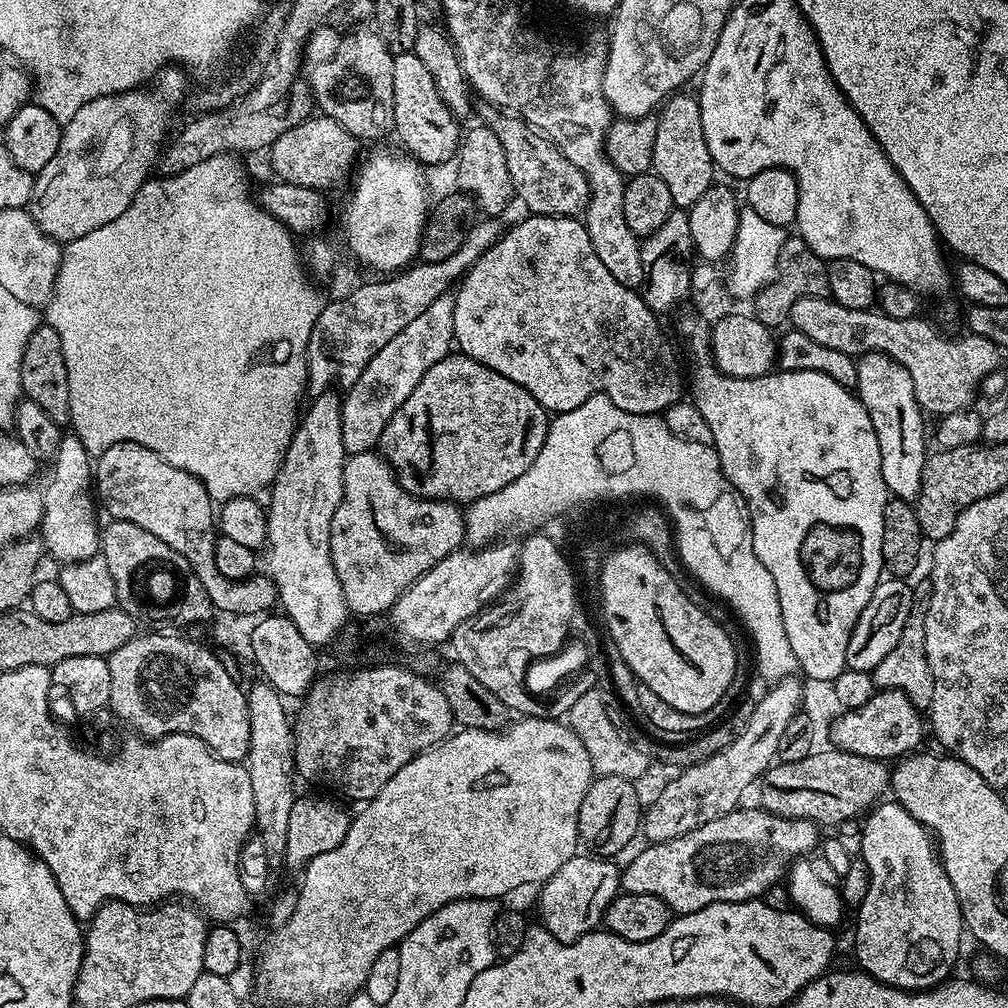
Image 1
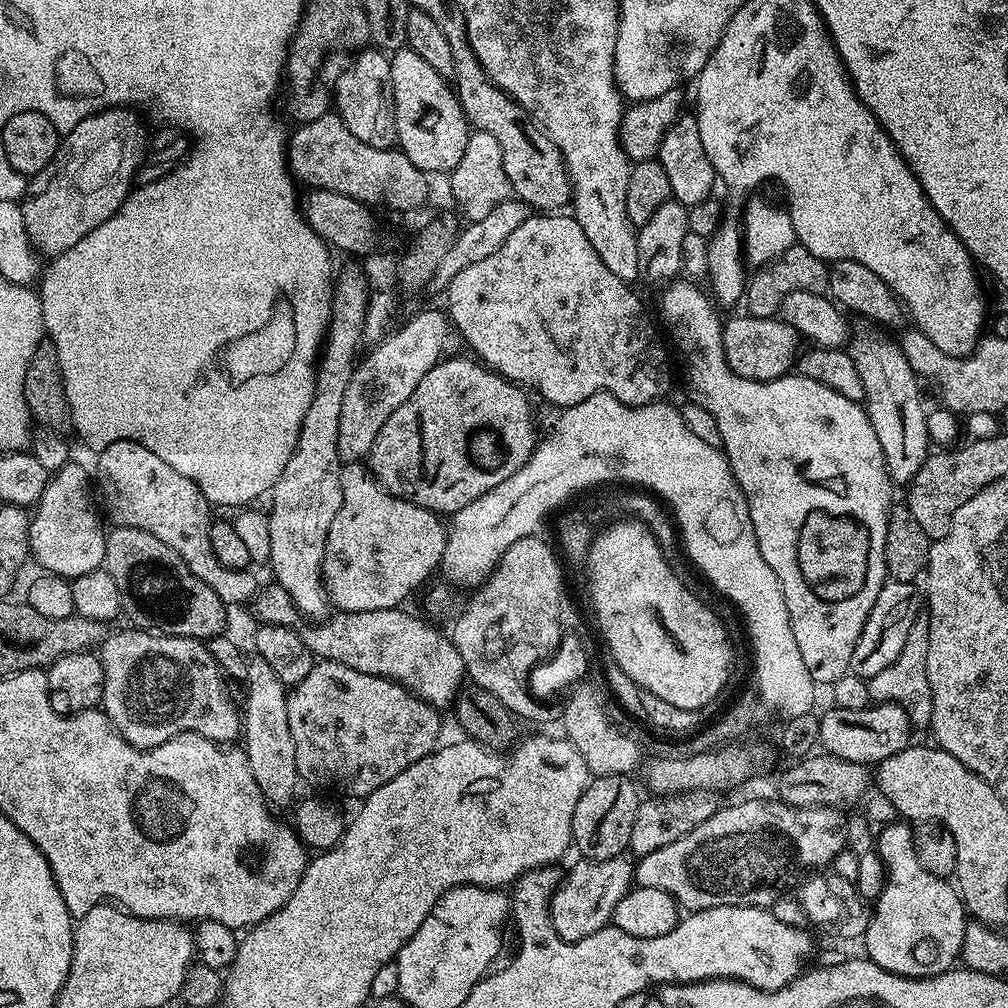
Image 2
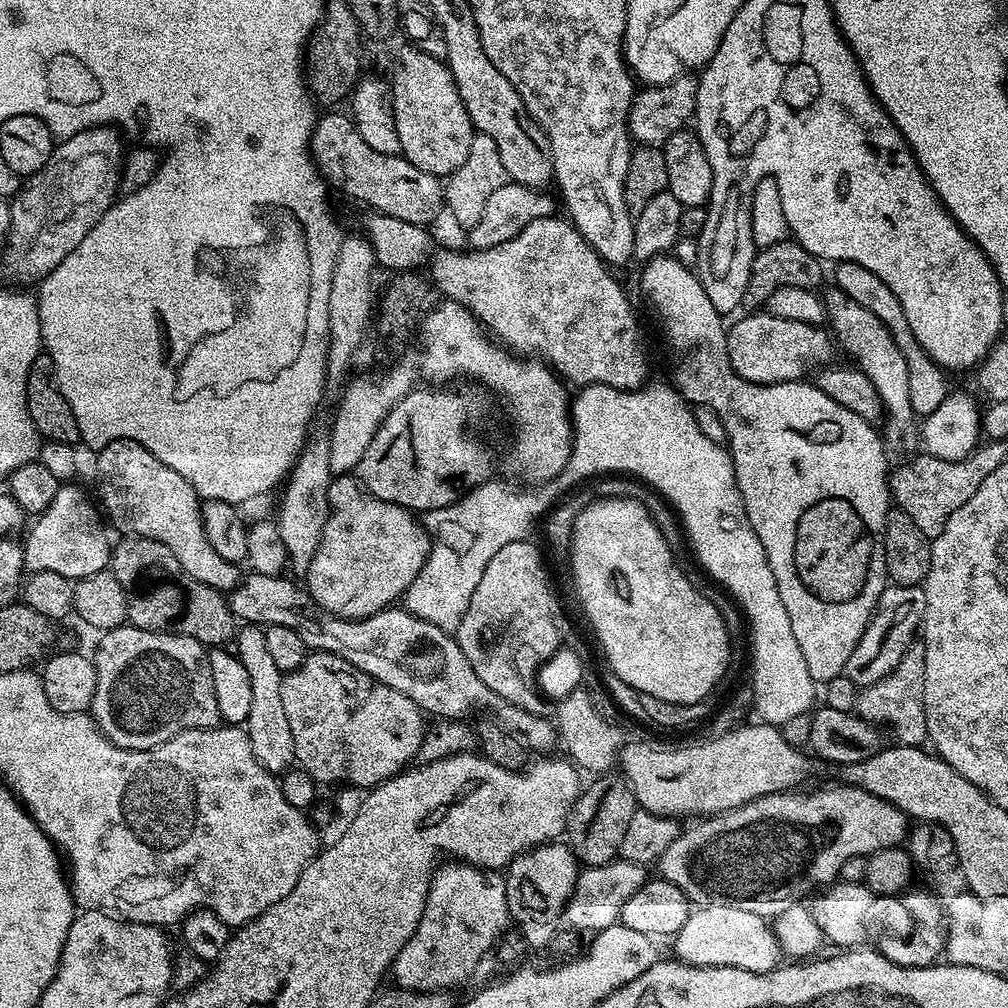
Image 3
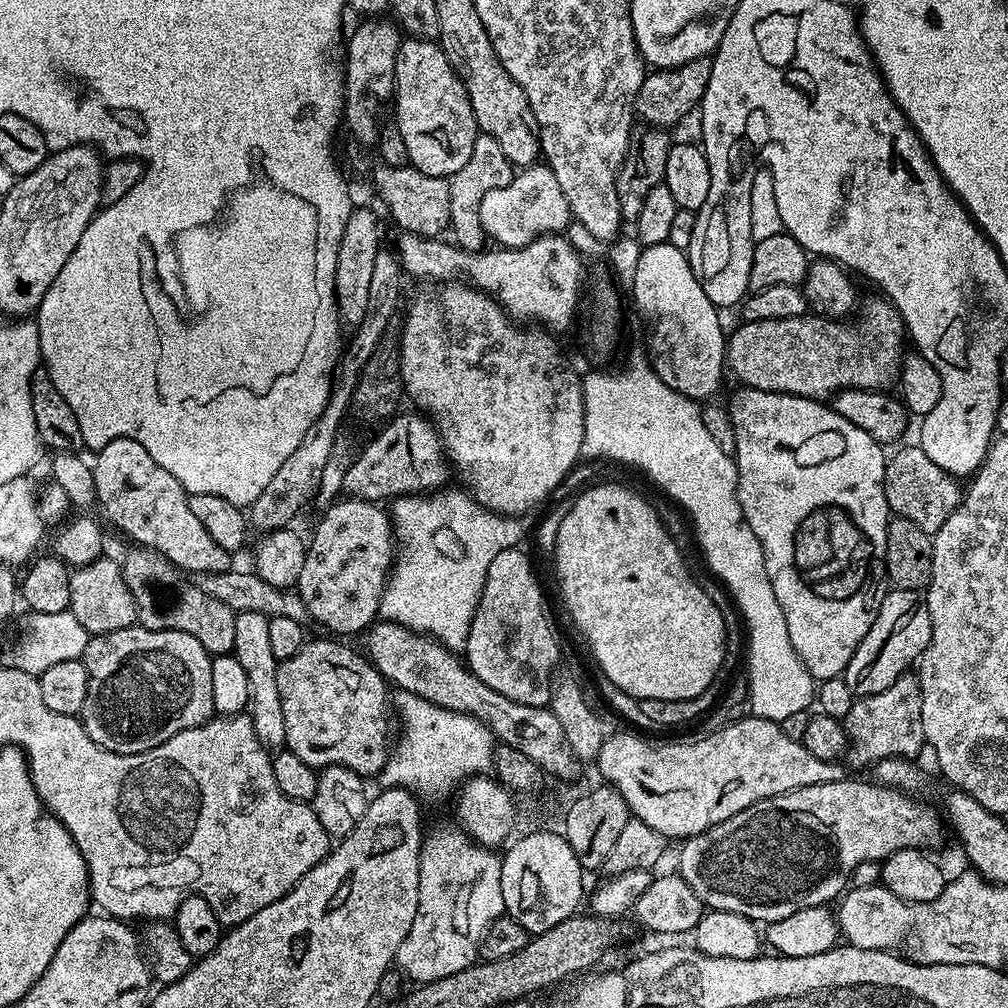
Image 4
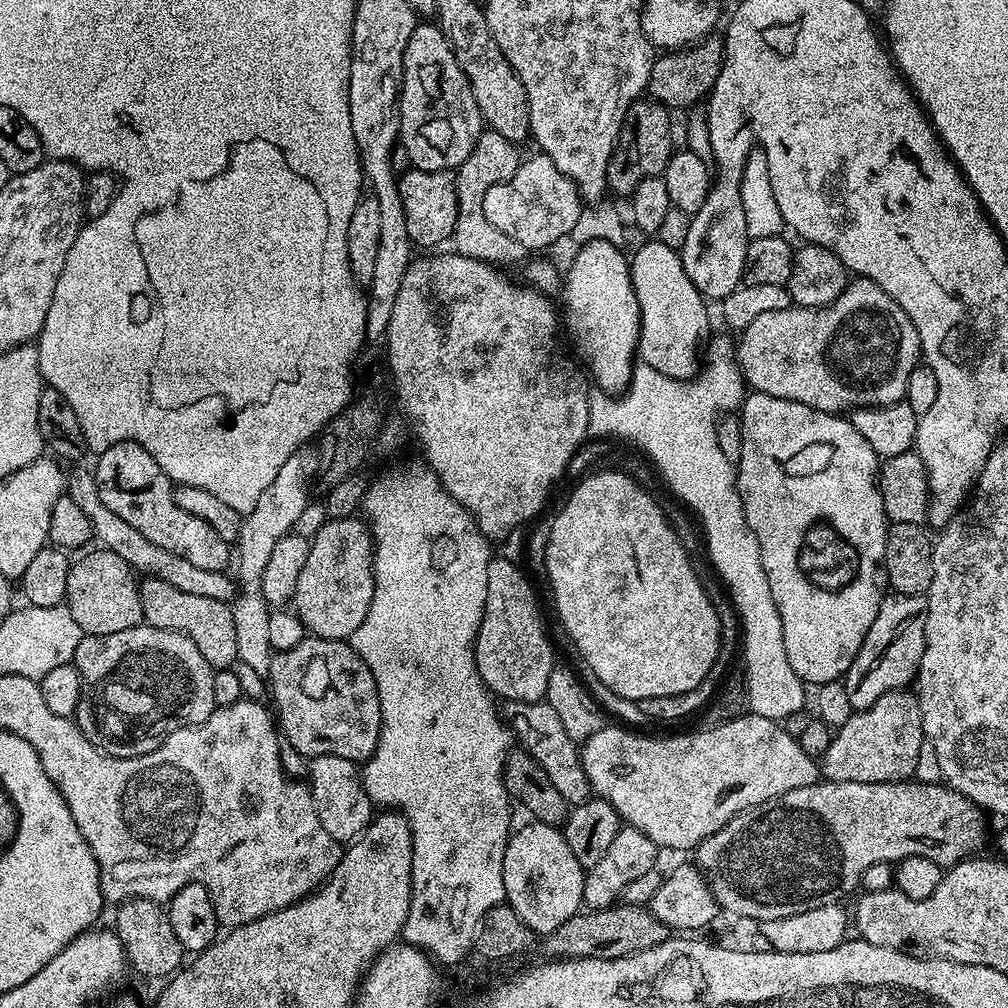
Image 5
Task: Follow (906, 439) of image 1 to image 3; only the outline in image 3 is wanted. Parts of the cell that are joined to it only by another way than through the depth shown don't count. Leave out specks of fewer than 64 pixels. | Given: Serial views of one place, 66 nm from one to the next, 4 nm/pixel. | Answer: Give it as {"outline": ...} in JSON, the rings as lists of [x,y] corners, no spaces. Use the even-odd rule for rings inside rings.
{"outline":[[[838,287],[829,288],[829,292],[822,296],[824,315],[827,323],[832,323],[835,343],[839,347],[841,344],[857,360],[853,361],[866,374],[866,378],[870,378],[874,390],[878,390],[882,398],[882,439],[893,453],[911,453],[911,448],[918,444],[918,417],[914,414],[914,406],[910,406],[910,377],[906,374],[906,358],[902,358],[902,350],[898,350],[888,328],[882,326],[882,322],[878,322],[878,318],[874,318],[866,306],[858,306],[854,298],[850,298]]]}

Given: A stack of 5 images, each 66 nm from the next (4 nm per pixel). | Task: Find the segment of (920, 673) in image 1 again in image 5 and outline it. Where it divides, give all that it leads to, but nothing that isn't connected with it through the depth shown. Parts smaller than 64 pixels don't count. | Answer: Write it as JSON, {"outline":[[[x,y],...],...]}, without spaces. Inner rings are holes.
{"outline":[[[897,690],[882,694],[878,702],[869,708],[853,711],[843,726],[835,729],[830,746],[818,760],[818,772],[824,780],[834,782],[862,782],[863,784],[891,784],[915,777],[918,766],[918,750],[924,741],[920,697],[912,690]]]}

